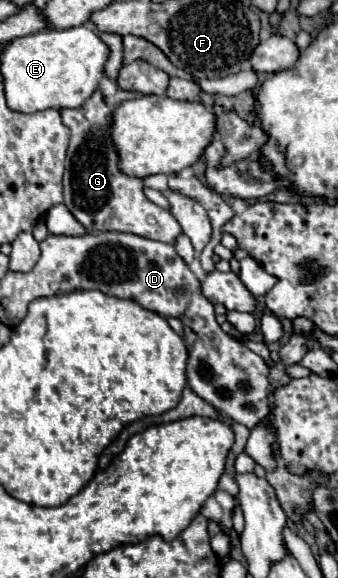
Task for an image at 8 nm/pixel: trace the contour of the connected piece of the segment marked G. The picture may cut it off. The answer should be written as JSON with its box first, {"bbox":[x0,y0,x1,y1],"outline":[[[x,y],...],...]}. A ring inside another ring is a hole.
{"bbox":[62,90,182,244],"outline":[[[96,90],[84,106],[62,110],[62,122],[70,128],[70,148],[64,172],[64,204],[74,218],[90,232],[130,232],[172,244],[176,236],[182,234],[176,218],[144,196],[144,182],[140,178],[126,176],[118,168],[118,152],[110,138],[112,110],[104,102],[100,90]]]}

